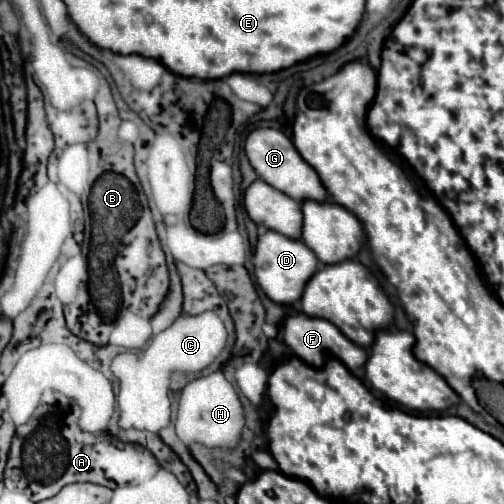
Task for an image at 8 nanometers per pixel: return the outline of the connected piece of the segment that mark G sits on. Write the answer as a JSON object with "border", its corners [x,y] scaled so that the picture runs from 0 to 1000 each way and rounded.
{"border":[[[516,252],[516,256],[496,260],[484,284],[484,300],[488,300],[496,327],[512,343],[512,351],[528,359],[532,367],[540,367],[544,375],[567,383],[571,391],[587,399],[607,399],[607,395],[647,399],[647,375],[635,363],[631,343],[595,312],[579,280],[560,260],[540,256],[540,252]]]}

